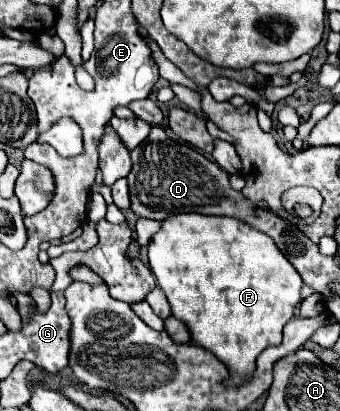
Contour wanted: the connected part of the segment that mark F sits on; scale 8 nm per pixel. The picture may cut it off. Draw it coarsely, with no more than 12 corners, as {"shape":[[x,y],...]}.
{"shape":[[178,214],[150,270],[196,344],[248,380],[302,278],[236,218]]}

